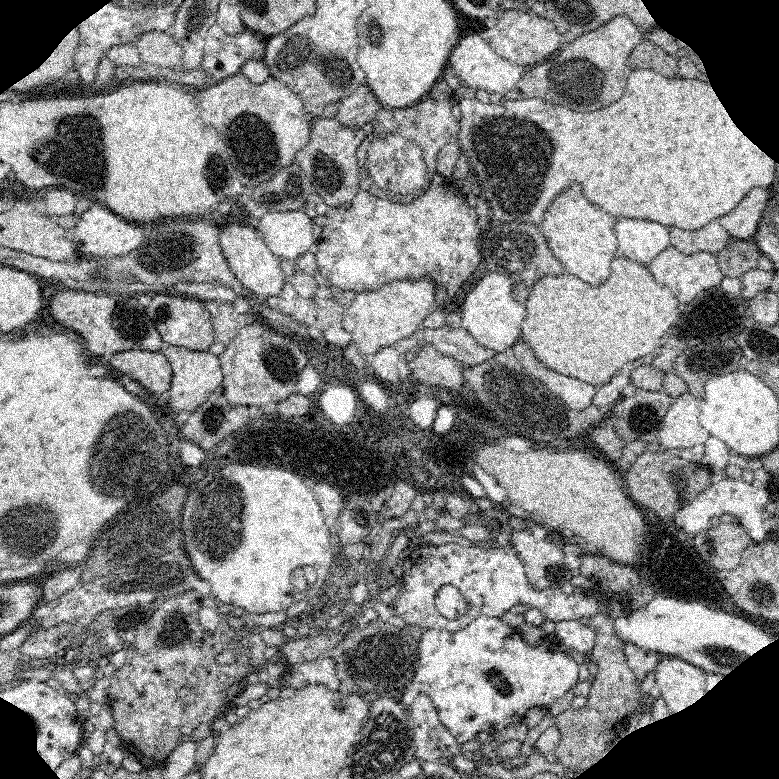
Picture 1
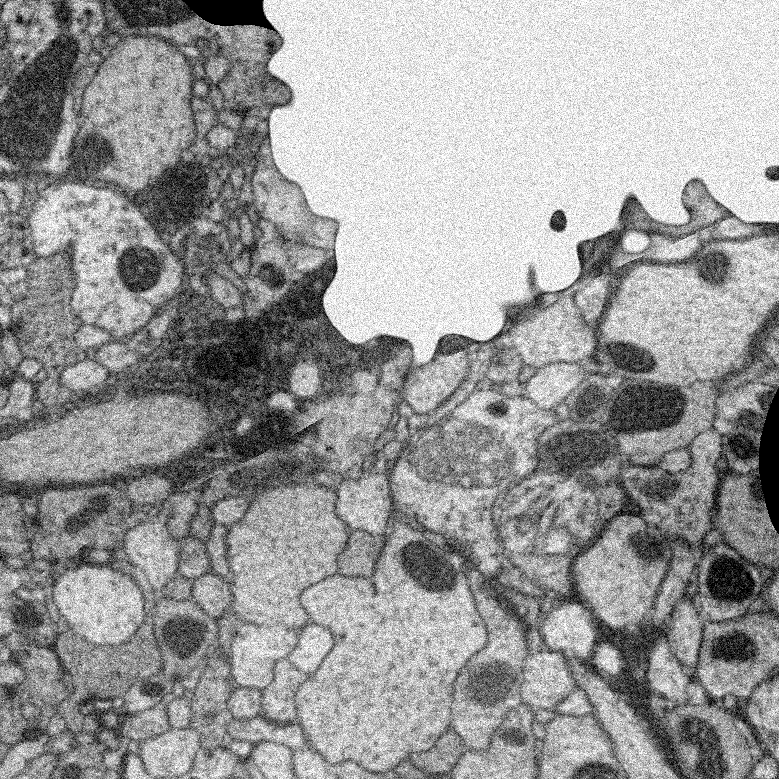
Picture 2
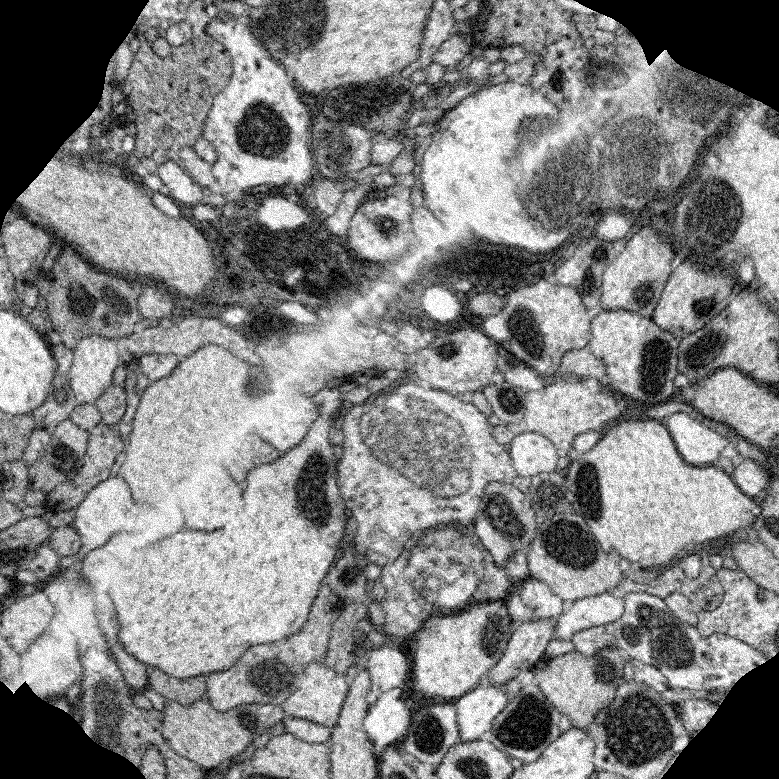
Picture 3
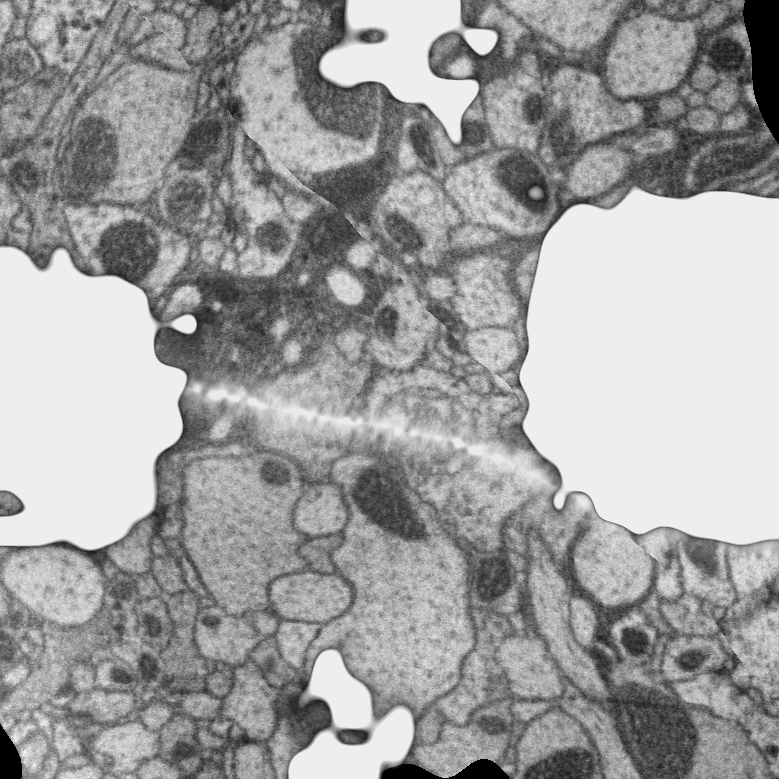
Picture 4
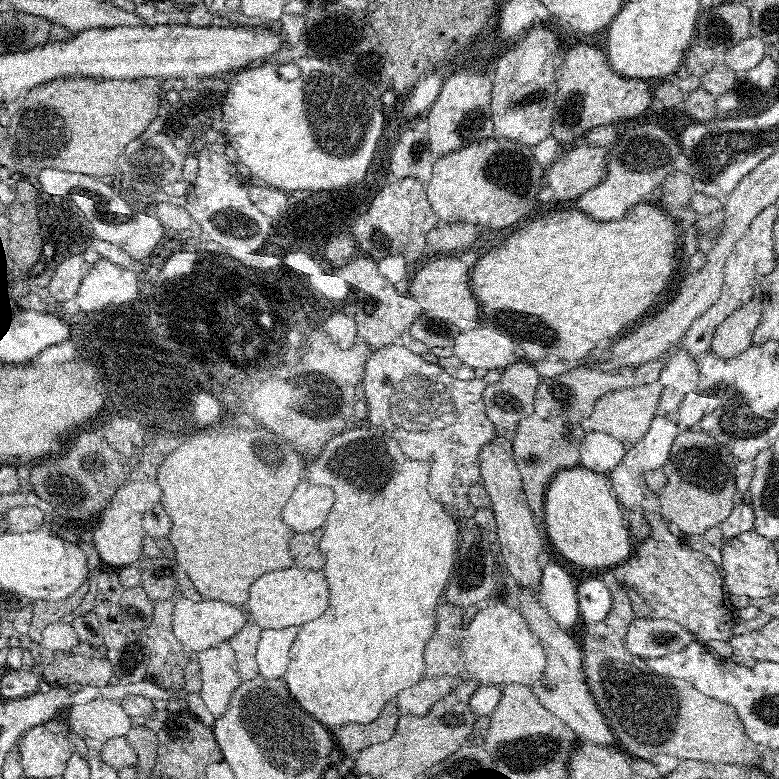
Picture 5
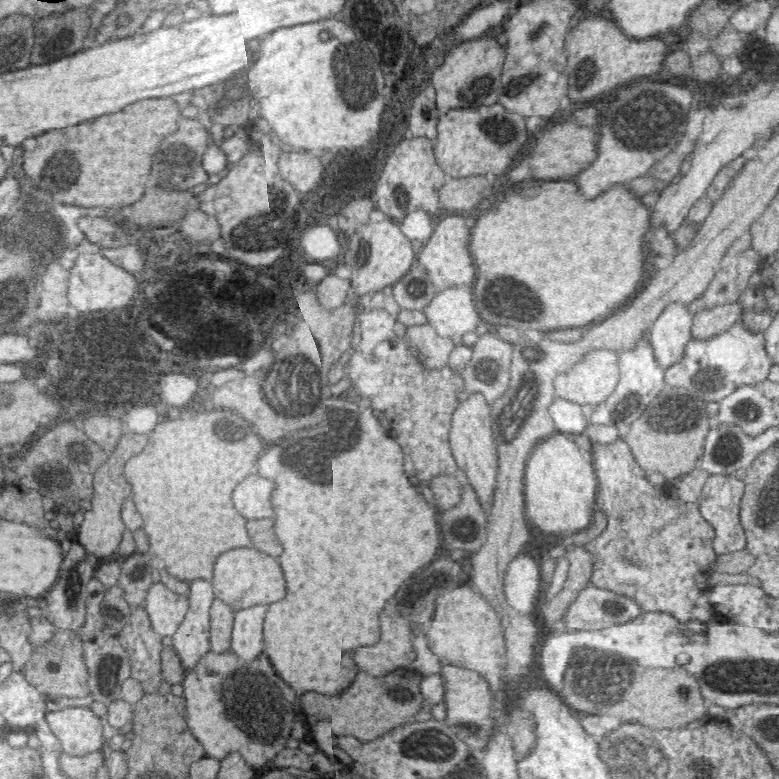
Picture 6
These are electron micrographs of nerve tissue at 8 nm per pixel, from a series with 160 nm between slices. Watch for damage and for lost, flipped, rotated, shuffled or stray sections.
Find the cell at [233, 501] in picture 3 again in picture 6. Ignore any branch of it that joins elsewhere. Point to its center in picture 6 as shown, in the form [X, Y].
[241, 577]

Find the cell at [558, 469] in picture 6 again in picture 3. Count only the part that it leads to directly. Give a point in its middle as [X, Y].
[452, 658]

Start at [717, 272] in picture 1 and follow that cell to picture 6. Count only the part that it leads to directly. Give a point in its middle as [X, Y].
[166, 612]

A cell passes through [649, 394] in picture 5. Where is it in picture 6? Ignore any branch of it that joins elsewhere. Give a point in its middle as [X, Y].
[591, 380]

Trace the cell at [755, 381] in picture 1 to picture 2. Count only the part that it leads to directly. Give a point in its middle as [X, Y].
[101, 605]

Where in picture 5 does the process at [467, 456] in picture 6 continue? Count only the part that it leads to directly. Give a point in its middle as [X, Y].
[520, 539]

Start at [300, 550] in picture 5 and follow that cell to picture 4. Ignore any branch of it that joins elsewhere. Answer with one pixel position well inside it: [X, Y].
[316, 550]

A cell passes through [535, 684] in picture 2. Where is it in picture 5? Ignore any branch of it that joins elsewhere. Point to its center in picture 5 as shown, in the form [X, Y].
[498, 646]

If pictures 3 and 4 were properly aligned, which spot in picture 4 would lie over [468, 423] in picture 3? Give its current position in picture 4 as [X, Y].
[460, 401]

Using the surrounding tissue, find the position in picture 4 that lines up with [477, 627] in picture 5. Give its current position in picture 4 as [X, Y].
[489, 635]

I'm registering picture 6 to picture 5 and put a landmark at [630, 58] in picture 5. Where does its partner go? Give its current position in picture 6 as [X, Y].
[654, 37]

